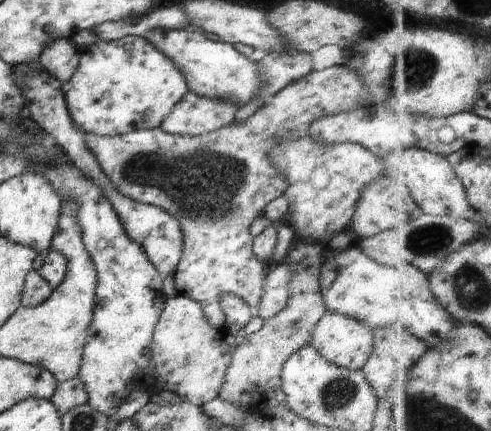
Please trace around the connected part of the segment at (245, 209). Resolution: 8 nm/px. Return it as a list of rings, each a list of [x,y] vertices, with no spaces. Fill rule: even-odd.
[[[333,66],[324,70],[313,70],[308,73],[305,77],[298,79],[296,82],[290,83],[287,87],[284,87],[281,91],[278,91],[267,102],[263,104],[260,108],[257,108],[253,115],[250,115],[245,121],[237,122],[235,119],[233,122],[229,122],[227,125],[216,129],[215,131],[198,135],[198,136],[178,136],[167,133],[163,129],[155,128],[152,130],[137,130],[128,134],[118,135],[118,136],[95,136],[88,133],[83,133],[84,140],[87,142],[89,140],[94,140],[95,147],[93,147],[93,155],[96,155],[98,159],[100,168],[103,173],[112,181],[112,184],[127,197],[130,197],[133,201],[143,202],[146,204],[151,204],[154,206],[159,206],[163,211],[169,212],[180,223],[180,226],[184,231],[184,248],[181,256],[181,261],[177,264],[174,269],[173,277],[175,280],[175,285],[177,293],[179,295],[193,299],[197,303],[201,304],[201,309],[207,318],[207,323],[213,329],[226,327],[226,317],[221,309],[219,298],[221,294],[233,294],[238,298],[241,298],[245,303],[248,303],[256,311],[256,307],[260,302],[260,295],[263,293],[263,284],[265,276],[268,273],[268,269],[265,265],[261,263],[252,250],[252,243],[254,237],[249,233],[249,225],[257,219],[257,217],[262,217],[262,211],[265,206],[274,199],[281,197],[286,192],[289,187],[288,179],[286,175],[279,171],[272,162],[270,158],[270,150],[273,146],[278,143],[278,140],[284,140],[285,138],[293,138],[294,136],[307,136],[309,127],[306,125],[310,121],[319,119],[323,116],[337,115],[343,112],[350,112],[351,110],[356,110],[357,108],[367,105],[365,97],[367,97],[367,91],[363,89],[364,85],[362,82],[362,77],[355,73],[355,71],[350,71],[347,66]]]

